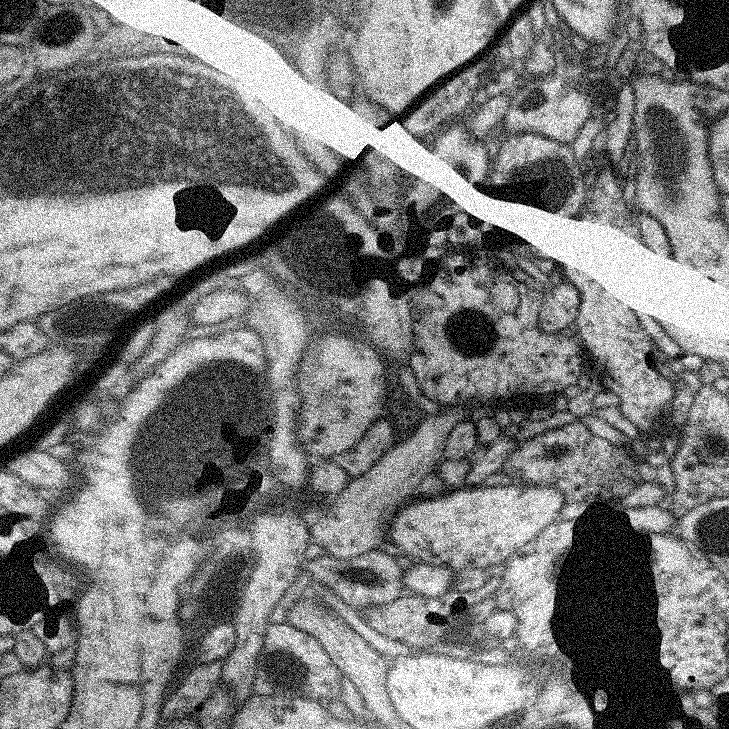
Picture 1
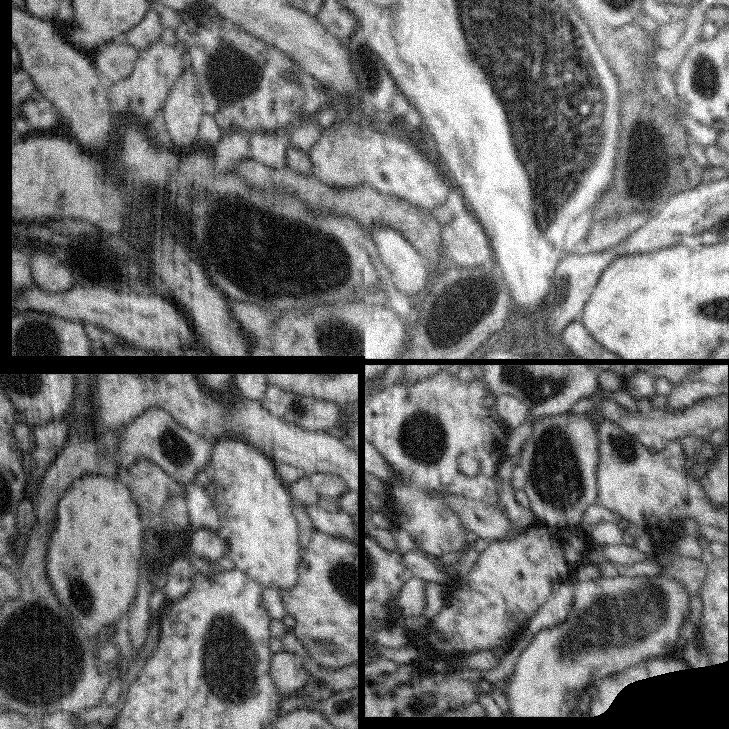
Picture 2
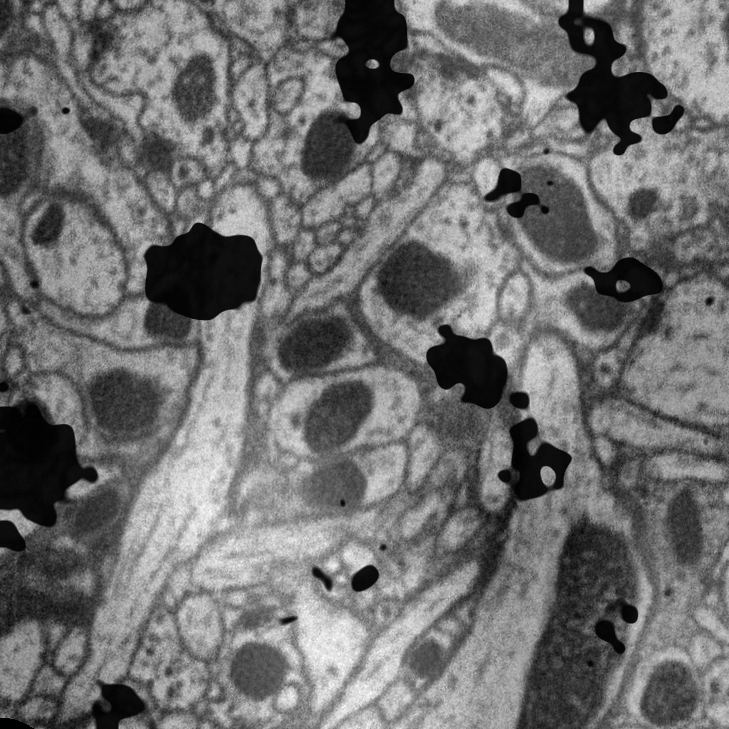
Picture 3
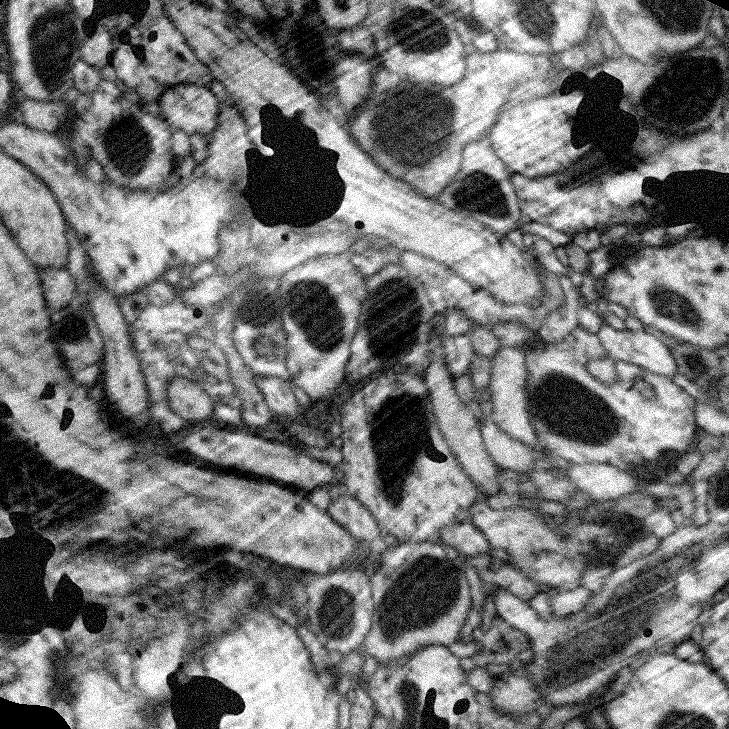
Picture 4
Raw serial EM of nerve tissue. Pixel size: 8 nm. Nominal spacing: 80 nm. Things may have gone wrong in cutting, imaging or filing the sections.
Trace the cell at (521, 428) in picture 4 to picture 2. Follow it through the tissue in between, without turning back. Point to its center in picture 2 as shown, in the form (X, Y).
(337, 524)

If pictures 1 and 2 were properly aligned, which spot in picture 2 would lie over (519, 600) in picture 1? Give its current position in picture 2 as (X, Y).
(196, 586)

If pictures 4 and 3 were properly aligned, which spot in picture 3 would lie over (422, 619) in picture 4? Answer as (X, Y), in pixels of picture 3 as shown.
(574, 205)

